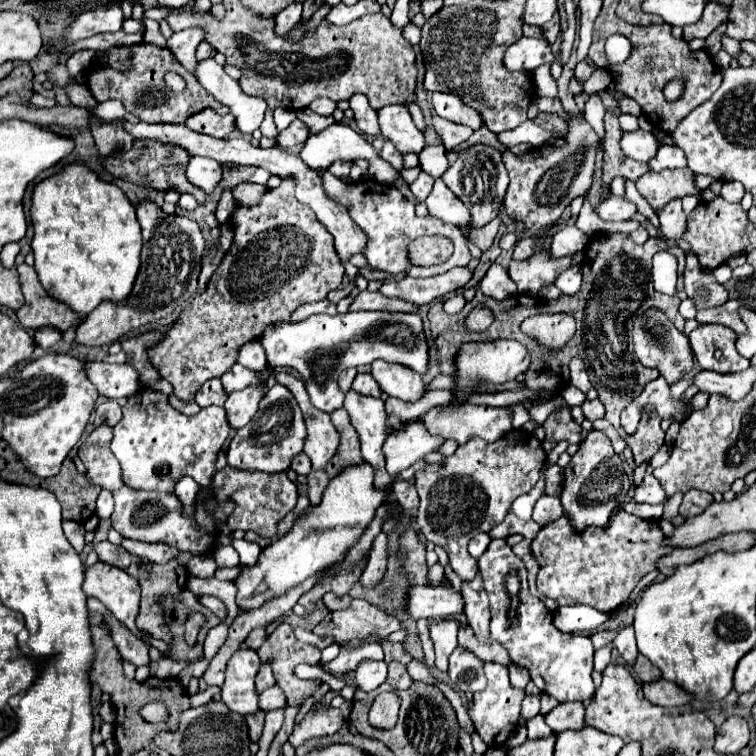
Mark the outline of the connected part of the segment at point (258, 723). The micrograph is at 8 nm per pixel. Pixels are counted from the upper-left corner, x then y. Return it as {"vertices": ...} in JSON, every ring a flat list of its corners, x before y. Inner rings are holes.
{"vertices":[[257,712,257,714,251,714,247,716,247,726,249,726,249,738,253,742,259,742,261,738,261,732,263,732,263,718,265,718,265,712]]}

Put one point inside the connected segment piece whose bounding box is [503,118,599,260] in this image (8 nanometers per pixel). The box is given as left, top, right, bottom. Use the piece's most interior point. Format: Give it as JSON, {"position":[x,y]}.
{"position":[543,182]}

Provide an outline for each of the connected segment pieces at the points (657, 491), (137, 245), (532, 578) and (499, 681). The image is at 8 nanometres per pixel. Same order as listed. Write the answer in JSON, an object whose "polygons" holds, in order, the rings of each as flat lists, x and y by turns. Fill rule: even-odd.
{"polygons":[[[645,474,643,484,639,484,635,488,635,500,637,502,647,502,647,504,659,504,659,502,665,502,667,496,665,496,663,488,659,486,657,478,653,474]],[[71,162,67,164,61,172,41,180,39,184,35,184,33,188,33,194,31,194,31,222,33,222,33,242,31,242,31,248,35,252,35,270,39,274,39,280,43,284,43,288,57,300,69,304,75,312,79,314,89,314,93,308,99,306,101,300,115,300,115,302,121,302,129,296,131,288,133,288,133,282,135,282,135,276,139,272,139,252,141,252,141,228,139,228,139,222,135,218,135,208,133,204,129,202,129,198,125,196,125,192,115,186,113,182,105,182,97,176,95,170,91,170,87,164,83,162]],[[527,554,522,557,523,563,526,565,528,571,528,582,529,582,529,590,531,594,536,594,537,586,536,586,536,576,539,571,539,565,532,554]],[[485,664,485,678,487,678,487,688,473,694,469,716,475,724,477,734,489,746,501,746,511,736,511,732,519,726,519,710,521,710,521,700,525,696,525,690,511,686,509,672,501,664]]]}

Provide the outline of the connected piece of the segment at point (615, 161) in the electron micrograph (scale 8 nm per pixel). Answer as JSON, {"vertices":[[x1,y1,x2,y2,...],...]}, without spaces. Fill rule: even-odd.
{"vertices":[[607,114,605,116,605,144,603,144,603,186,607,188,611,178,623,176,629,180,637,180,643,176,649,168,645,162,637,162,627,158,621,148,619,148,619,138,621,138,621,128,615,116]]}

